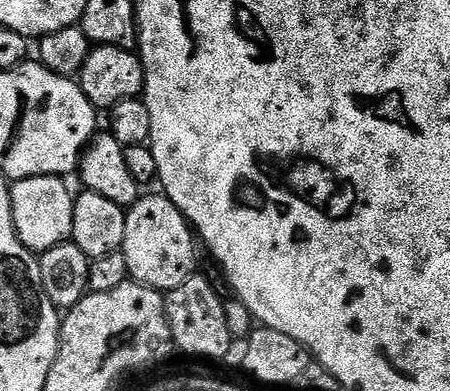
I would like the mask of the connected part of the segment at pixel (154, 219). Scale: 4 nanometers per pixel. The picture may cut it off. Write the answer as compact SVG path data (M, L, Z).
M164 193L142 194L125 213L127 233L120 251L127 257L130 280L153 287L162 293L179 289L183 281L198 270L198 240L189 220Z

